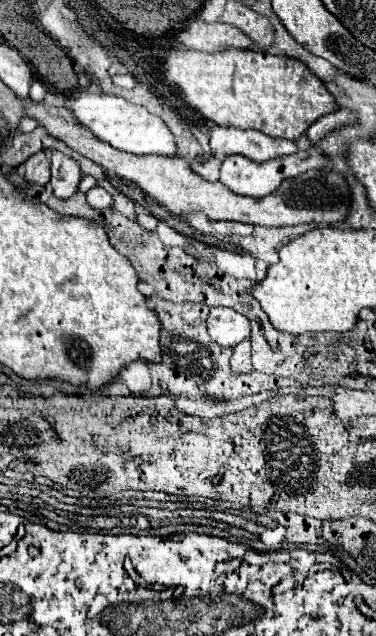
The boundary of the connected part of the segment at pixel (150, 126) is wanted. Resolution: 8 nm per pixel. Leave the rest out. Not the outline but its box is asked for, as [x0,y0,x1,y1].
[67,90,175,154]

